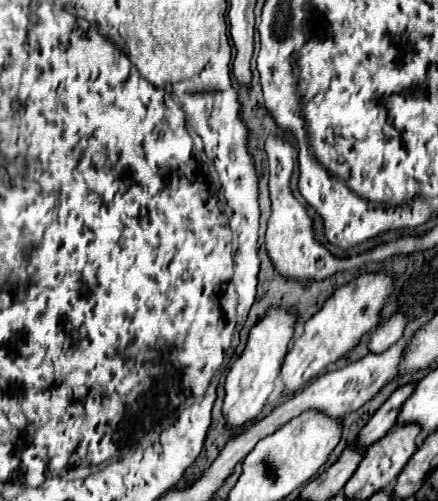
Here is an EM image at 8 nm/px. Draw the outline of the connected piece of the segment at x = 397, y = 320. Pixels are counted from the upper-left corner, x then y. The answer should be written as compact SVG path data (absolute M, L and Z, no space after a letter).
M392 315L388 321L384 321L384 325L380 325L370 337L370 351L382 353L390 345L394 345L402 337L406 323L408 323L406 315Z

